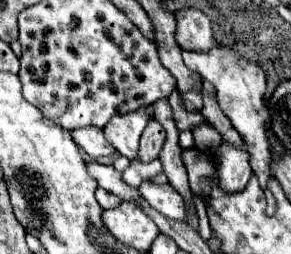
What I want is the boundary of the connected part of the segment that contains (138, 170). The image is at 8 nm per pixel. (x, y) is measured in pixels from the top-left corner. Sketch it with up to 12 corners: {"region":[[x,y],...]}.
{"region":[[157,158],[148,164],[131,162],[122,179],[128,187],[138,189],[142,181],[162,173]]}

